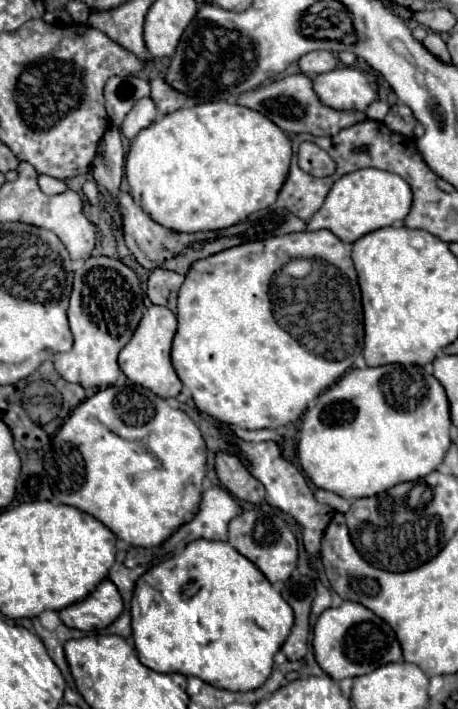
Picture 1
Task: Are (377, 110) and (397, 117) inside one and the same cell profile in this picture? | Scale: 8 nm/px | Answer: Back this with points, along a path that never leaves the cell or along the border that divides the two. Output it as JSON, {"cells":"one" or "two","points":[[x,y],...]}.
{"cells":"two","points":[[384,121],[384,118],[388,115],[389,109],[391,107]]}

